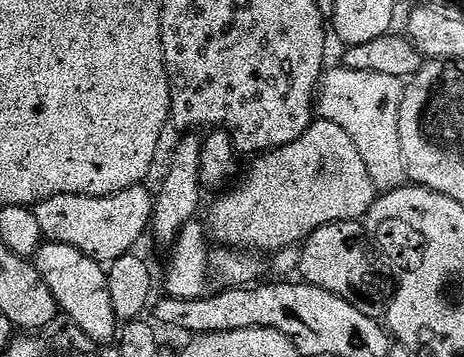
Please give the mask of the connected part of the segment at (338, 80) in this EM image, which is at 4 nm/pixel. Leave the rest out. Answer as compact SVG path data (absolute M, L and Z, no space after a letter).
M344 66L332 68L322 75L319 85L320 119L335 122L335 126L343 126L343 130L347 130L351 142L355 142L355 150L359 150L359 158L363 158L363 166L367 166L367 174L371 174L371 182L382 193L406 187L409 175L403 162L403 146L399 146L399 110L405 97L406 81L391 78L391 74L359 72Z

